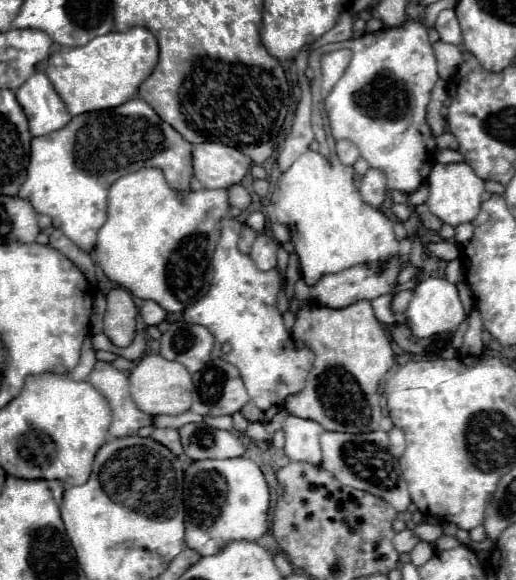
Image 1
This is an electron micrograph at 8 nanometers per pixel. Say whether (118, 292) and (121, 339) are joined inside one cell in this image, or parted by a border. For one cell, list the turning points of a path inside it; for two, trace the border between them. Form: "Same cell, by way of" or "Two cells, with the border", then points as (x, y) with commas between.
Same cell, by way of (118, 316)

